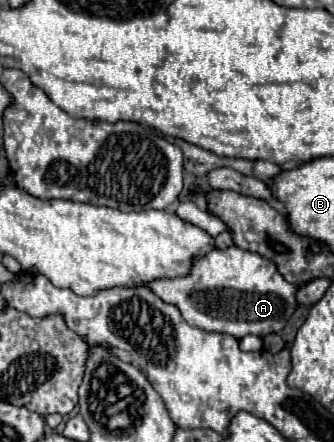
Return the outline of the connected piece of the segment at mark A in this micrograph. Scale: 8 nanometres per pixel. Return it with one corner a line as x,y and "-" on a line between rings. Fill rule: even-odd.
237,246
211,250
193,262
189,276
173,280
155,280
147,284
163,302
175,304
183,318
201,330
223,332
241,340
247,334
265,338
285,328
297,310
297,286
287,282
273,260

